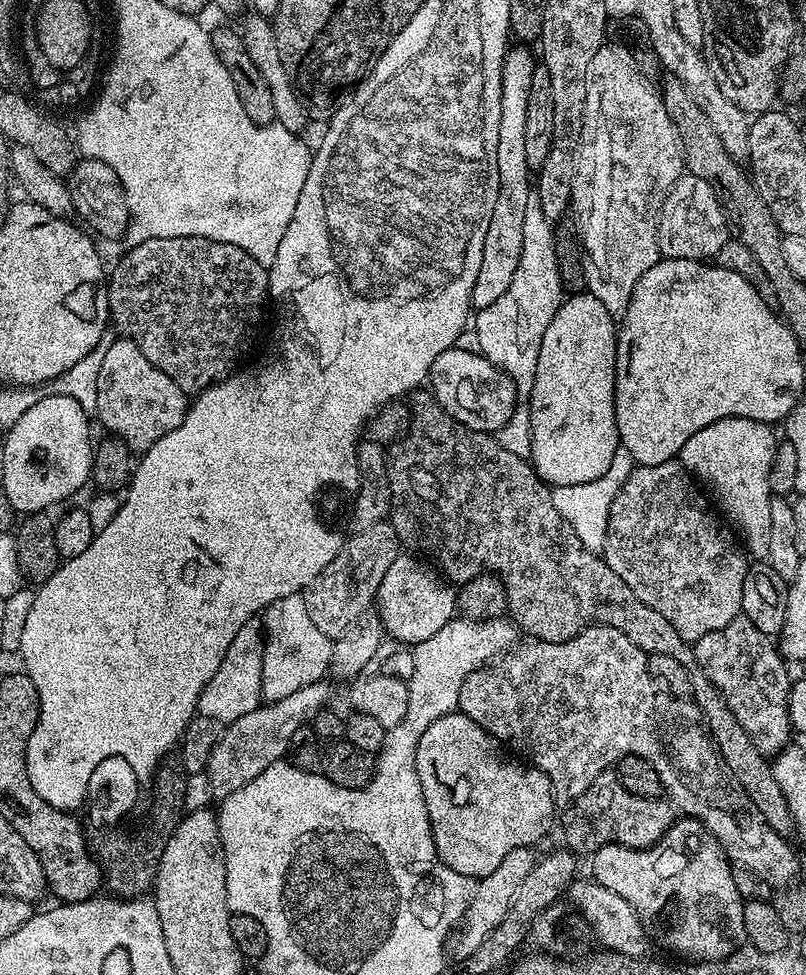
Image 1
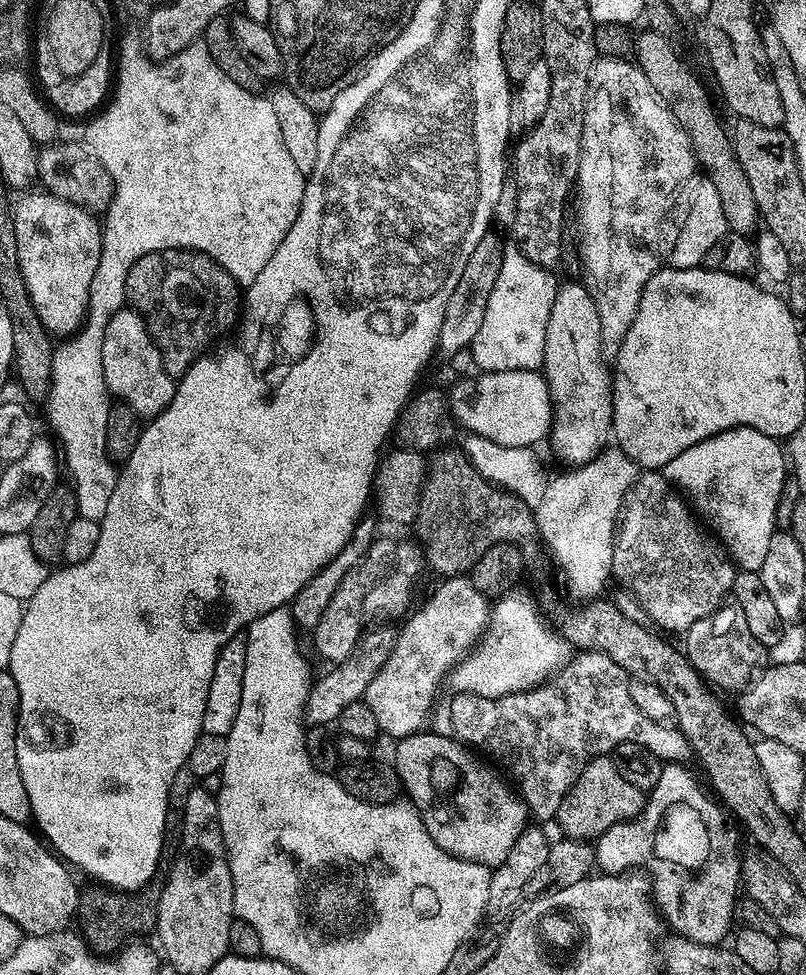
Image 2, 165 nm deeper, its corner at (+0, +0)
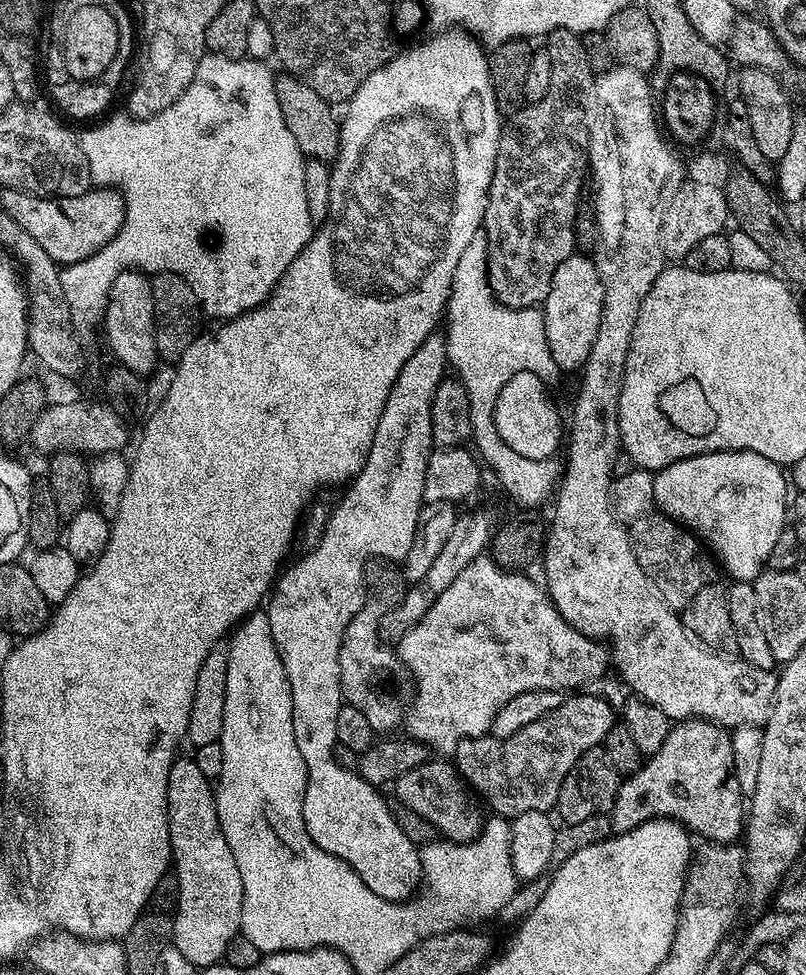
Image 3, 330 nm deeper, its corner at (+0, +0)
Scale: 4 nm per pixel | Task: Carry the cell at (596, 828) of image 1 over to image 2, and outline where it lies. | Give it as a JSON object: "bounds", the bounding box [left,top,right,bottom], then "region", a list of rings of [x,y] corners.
{"bounds":[554,755,646,840],"region":[[[611,755],[596,756],[582,770],[582,774],[574,782],[574,786],[570,786],[570,790],[566,794],[566,798],[562,798],[562,806],[558,806],[554,820],[560,823],[560,828],[565,837],[569,840],[587,840],[599,838],[606,830],[610,830],[610,826],[621,824],[627,820],[632,820],[644,808],[646,794],[642,790],[638,790],[638,786],[626,782],[626,778],[622,778],[622,774],[618,774],[618,766],[614,766]]]}

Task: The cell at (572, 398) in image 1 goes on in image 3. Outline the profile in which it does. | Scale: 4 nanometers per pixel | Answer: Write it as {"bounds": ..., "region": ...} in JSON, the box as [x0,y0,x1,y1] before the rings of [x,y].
{"bounds":[542,254,604,373],"region":[[[588,254],[568,256],[566,262],[562,262],[558,270],[554,270],[550,290],[542,305],[546,342],[550,342],[550,354],[554,354],[554,362],[561,373],[572,372],[575,368],[576,371],[583,369],[586,358],[590,358],[594,338],[598,338],[604,287],[597,261],[592,259]]]}

